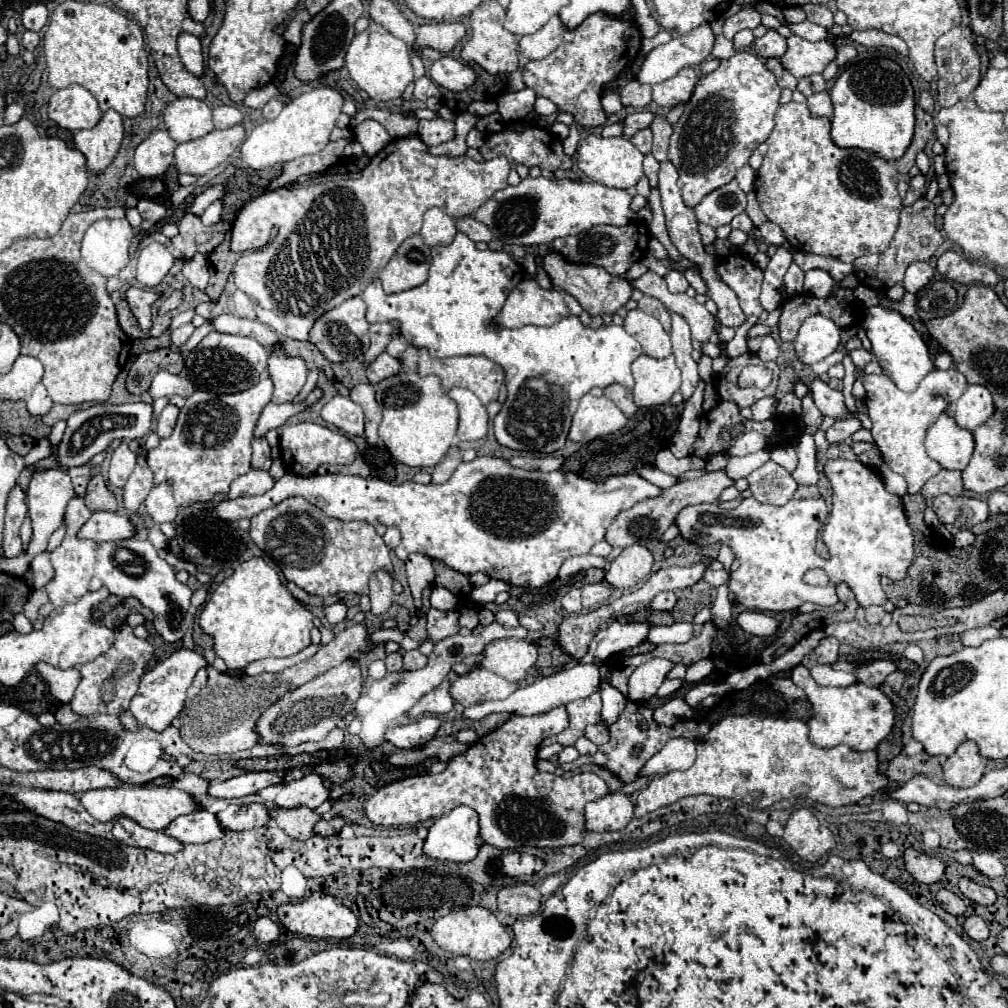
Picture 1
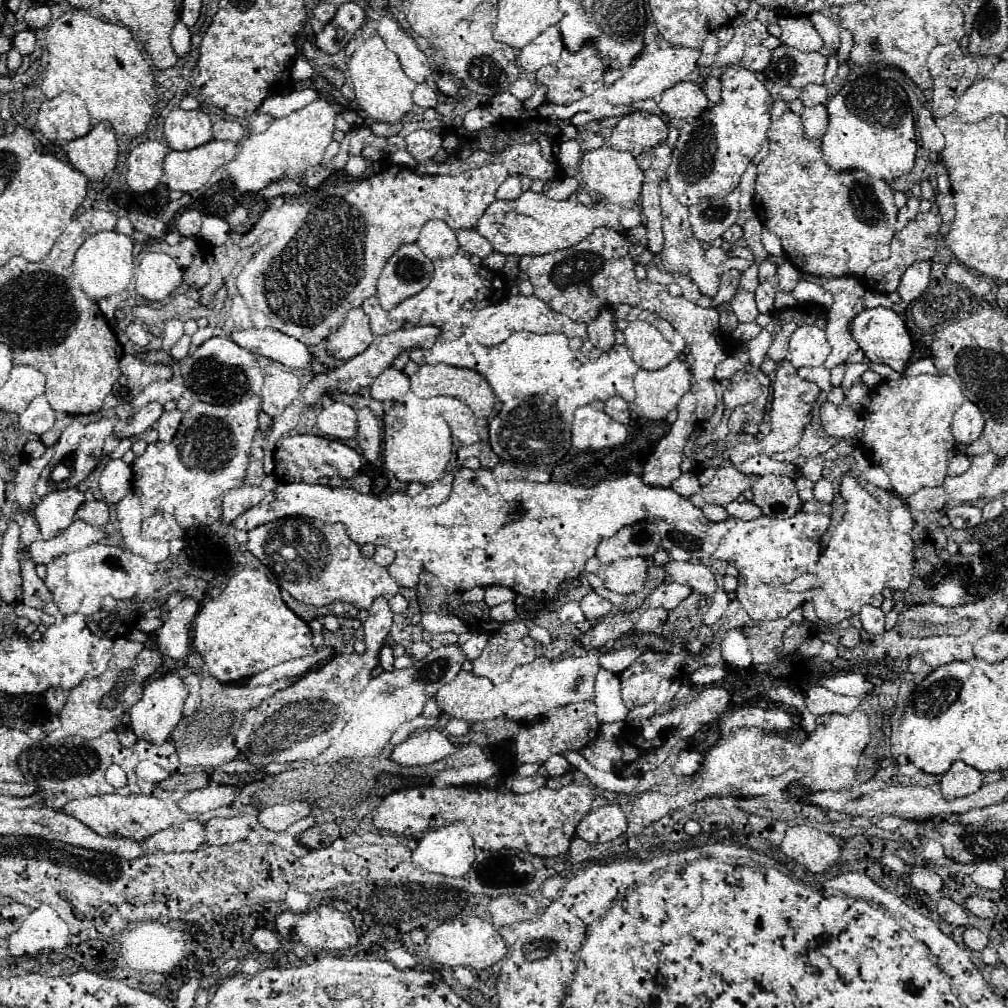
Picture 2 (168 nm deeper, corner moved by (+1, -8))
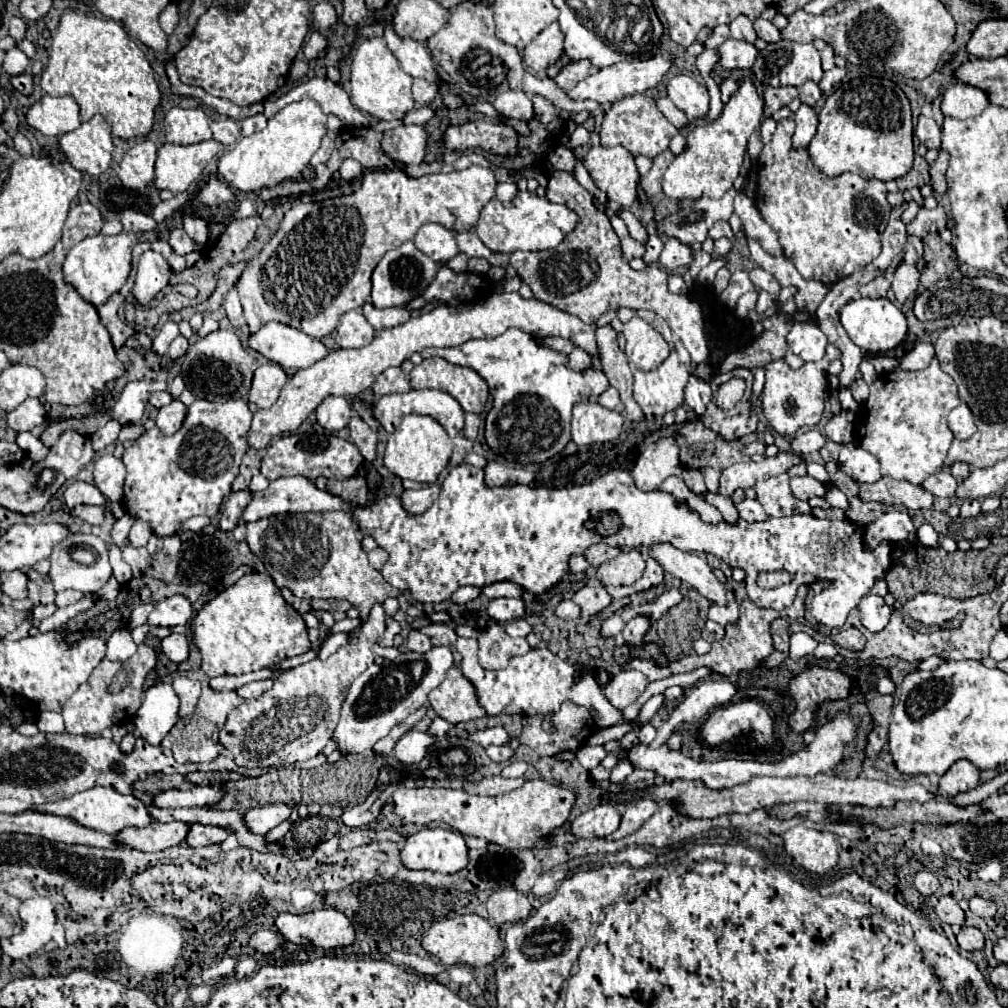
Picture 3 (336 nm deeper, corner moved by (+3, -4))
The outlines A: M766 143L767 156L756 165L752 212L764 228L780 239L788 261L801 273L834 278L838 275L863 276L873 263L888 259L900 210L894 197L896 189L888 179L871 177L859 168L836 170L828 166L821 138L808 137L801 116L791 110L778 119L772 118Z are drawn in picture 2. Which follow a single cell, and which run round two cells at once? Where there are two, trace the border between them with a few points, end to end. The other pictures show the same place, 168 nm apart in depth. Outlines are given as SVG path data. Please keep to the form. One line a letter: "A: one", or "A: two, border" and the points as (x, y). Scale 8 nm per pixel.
A: one

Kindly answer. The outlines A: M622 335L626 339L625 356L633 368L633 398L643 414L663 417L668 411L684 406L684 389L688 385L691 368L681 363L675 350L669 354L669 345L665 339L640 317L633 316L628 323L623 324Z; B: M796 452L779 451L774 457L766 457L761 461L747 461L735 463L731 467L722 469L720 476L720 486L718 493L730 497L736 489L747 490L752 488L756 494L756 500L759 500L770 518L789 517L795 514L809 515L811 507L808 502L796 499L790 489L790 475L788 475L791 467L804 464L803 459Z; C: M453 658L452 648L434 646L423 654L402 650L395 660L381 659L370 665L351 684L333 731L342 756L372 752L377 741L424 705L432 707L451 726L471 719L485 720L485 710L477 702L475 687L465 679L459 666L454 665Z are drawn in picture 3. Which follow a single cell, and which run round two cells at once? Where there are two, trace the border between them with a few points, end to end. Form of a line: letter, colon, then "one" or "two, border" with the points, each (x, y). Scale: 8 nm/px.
A: two, border (669, 356), (651, 370), (643, 371), (635, 367), (633, 369)
B: two, border (787, 474), (781, 473), (777, 476), (761, 479), (752, 488)
C: two, border (454, 666), (444, 674), (440, 683), (428, 694), (427, 704)

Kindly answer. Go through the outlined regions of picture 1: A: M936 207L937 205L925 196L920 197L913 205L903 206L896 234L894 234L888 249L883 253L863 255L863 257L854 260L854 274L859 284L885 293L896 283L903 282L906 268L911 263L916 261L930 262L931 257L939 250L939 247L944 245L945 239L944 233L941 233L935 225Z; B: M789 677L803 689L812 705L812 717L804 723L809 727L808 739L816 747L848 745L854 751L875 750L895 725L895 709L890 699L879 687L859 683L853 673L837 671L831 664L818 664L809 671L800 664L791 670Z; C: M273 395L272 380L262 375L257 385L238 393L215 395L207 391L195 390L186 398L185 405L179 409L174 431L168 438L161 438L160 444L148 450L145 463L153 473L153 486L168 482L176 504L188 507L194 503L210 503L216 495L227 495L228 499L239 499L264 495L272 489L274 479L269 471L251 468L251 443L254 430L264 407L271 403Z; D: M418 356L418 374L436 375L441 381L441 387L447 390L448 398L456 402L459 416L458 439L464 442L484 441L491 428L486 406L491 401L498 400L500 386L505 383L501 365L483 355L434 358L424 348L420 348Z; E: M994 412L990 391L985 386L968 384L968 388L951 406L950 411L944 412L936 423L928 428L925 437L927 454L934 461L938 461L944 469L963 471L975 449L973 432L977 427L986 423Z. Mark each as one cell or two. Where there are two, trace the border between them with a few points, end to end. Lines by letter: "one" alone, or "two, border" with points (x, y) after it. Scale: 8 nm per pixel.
A: one
B: two, border (810, 671), (810, 675), (819, 684), (823, 685), (843, 687), (857, 682)
C: two, border (250, 467), (229, 485), (227, 494)
D: two, border (447, 390), (455, 387), (468, 388), (485, 406)
E: two, border (950, 411), (951, 417), (960, 426), (972, 432)

